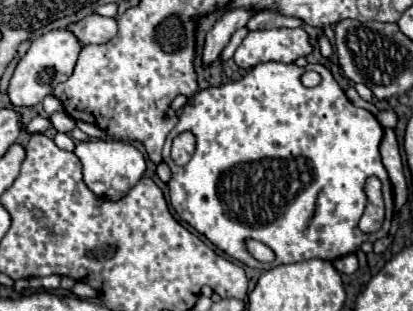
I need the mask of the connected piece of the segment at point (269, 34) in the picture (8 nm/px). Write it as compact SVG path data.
M304 29L250 31L236 49L234 61L242 69L250 69L268 61L294 63L298 57L310 55L312 49L314 45Z

